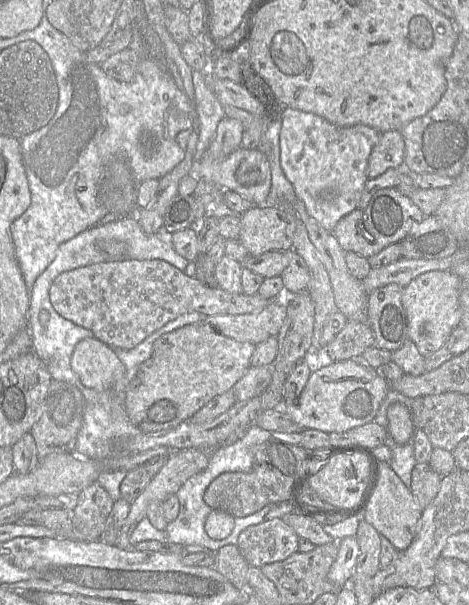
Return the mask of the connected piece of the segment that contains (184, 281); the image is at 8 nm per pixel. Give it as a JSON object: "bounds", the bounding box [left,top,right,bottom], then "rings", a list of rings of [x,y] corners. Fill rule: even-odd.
{"bounds":[50,258,273,350],"rings":[[[123,258],[79,267],[59,274],[53,281],[50,301],[67,320],[89,329],[113,349],[129,350],[171,320],[188,312],[206,316],[259,312],[273,300],[257,294],[234,294],[206,285],[160,259]]]}

